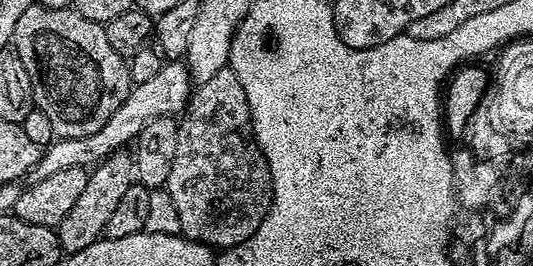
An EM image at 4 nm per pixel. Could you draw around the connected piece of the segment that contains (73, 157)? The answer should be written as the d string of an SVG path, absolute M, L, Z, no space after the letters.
M169 60L161 64L158 75L146 79L146 83L133 85L118 111L114 111L114 115L110 115L110 119L106 119L106 123L102 123L102 127L98 127L94 135L53 140L52 144L41 152L40 161L30 174L31 180L46 179L58 171L67 171L70 167L88 169L99 165L110 154L127 146L124 145L127 141L128 144L135 142L136 136L140 134L142 127L146 127L146 123L150 123L150 119L183 114L193 92L194 82L183 60Z

